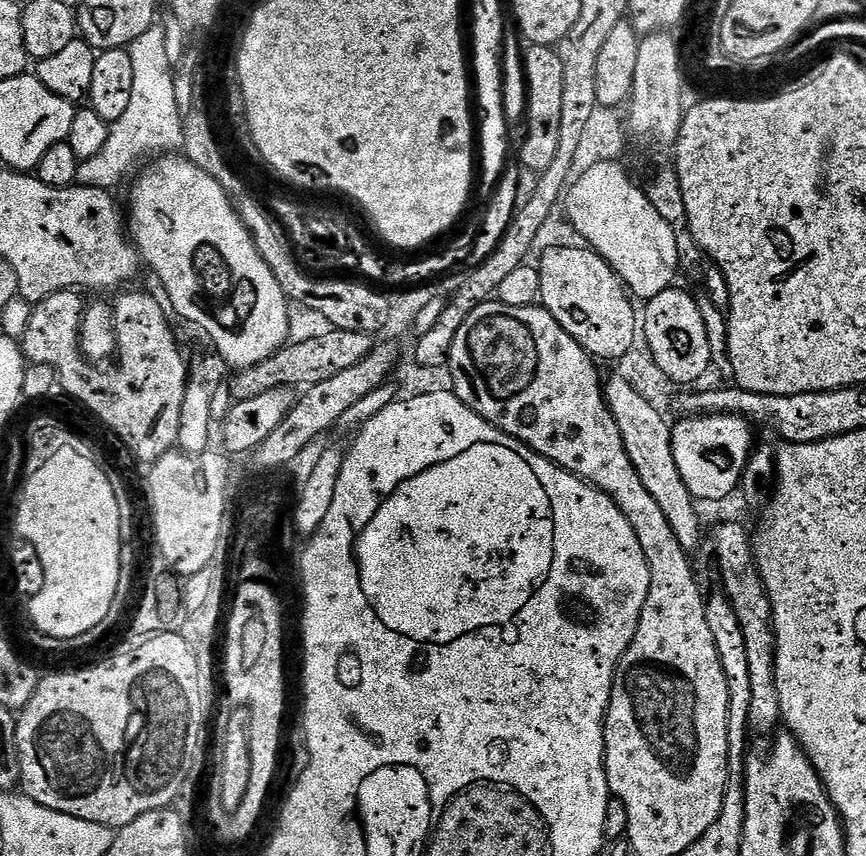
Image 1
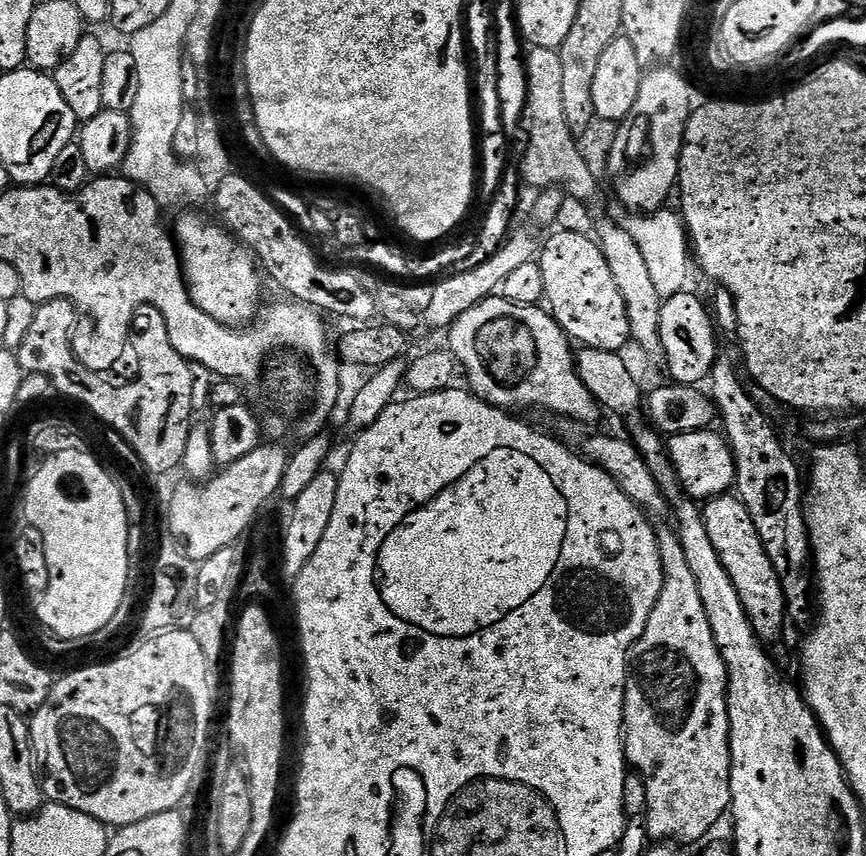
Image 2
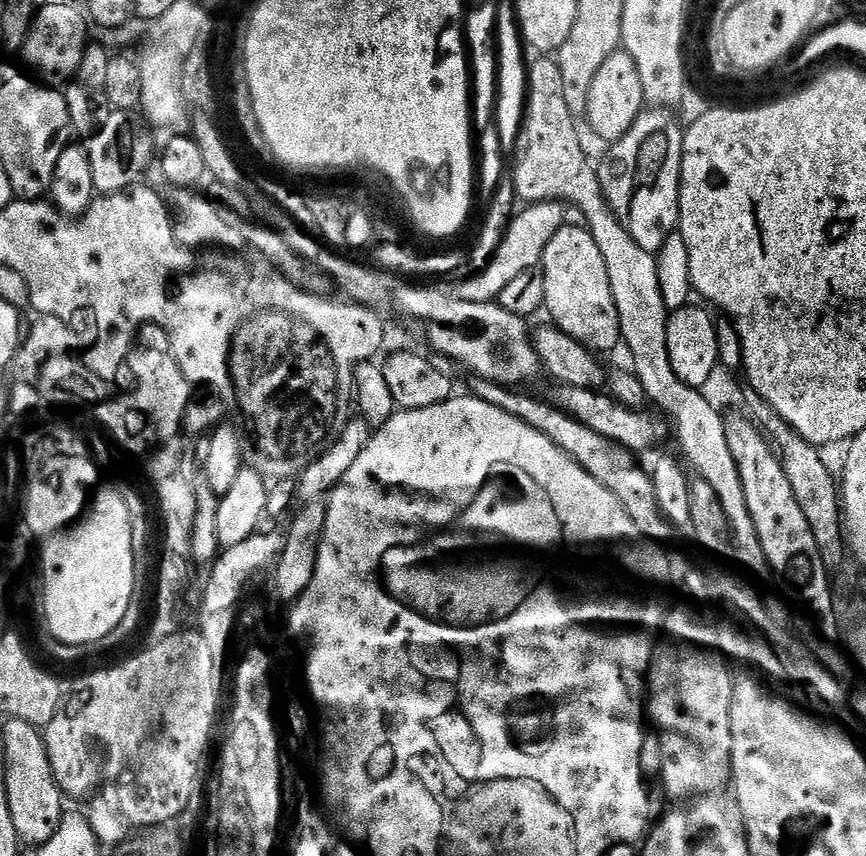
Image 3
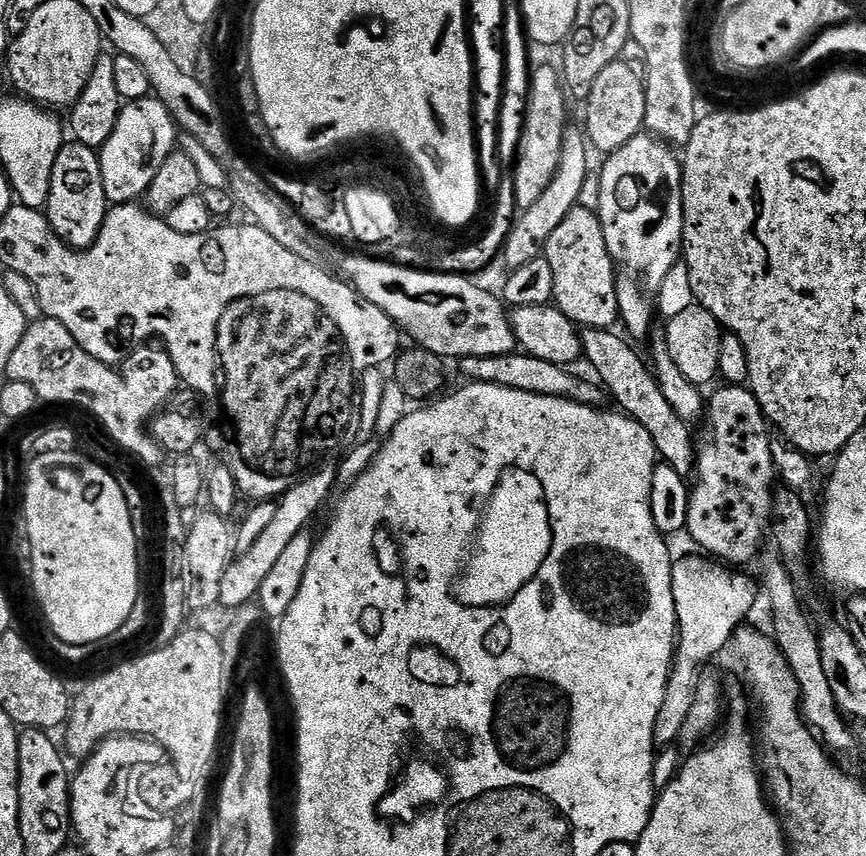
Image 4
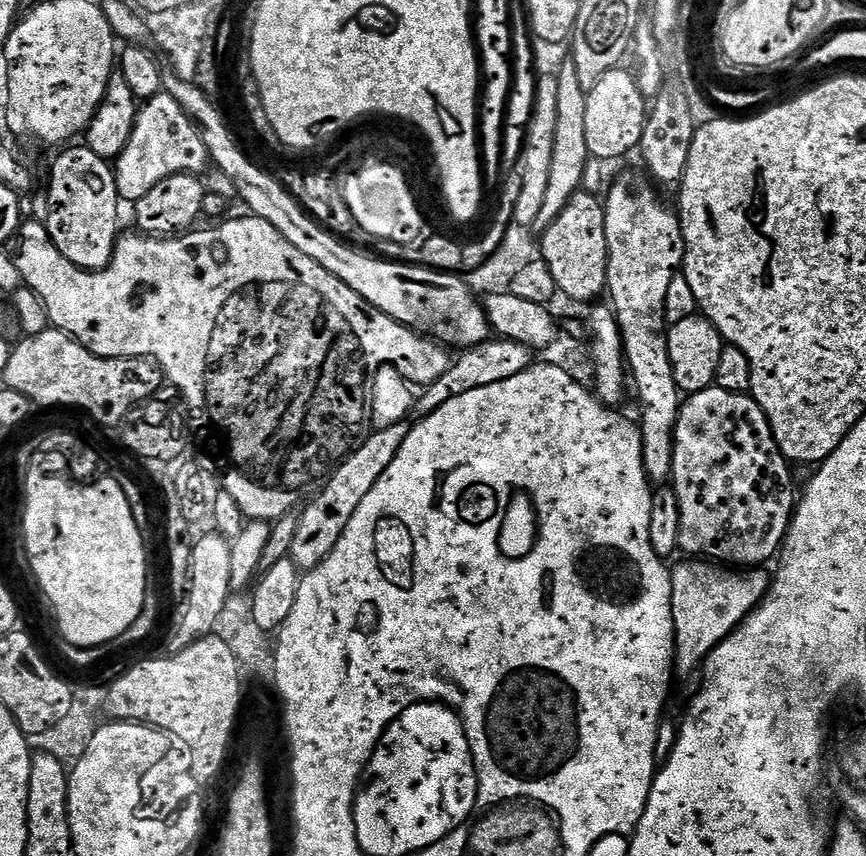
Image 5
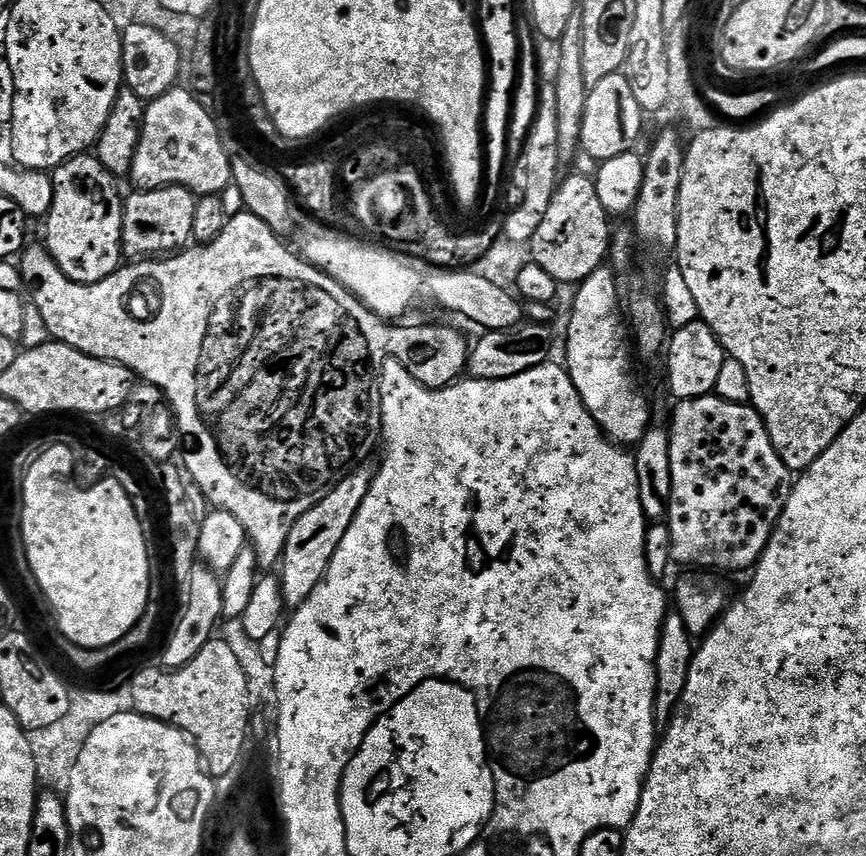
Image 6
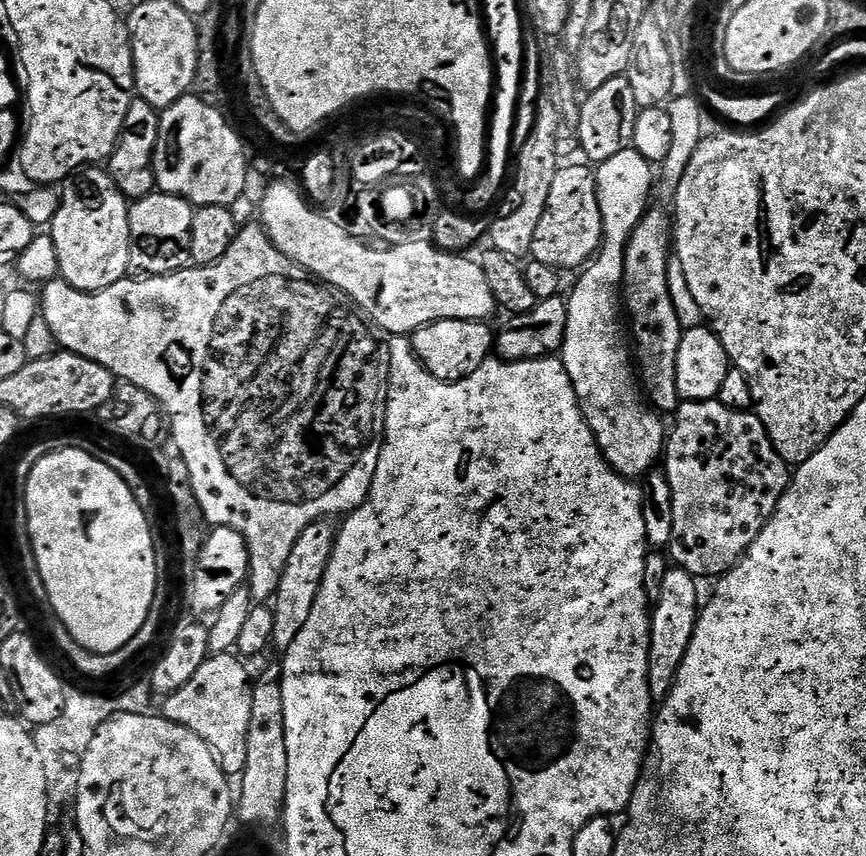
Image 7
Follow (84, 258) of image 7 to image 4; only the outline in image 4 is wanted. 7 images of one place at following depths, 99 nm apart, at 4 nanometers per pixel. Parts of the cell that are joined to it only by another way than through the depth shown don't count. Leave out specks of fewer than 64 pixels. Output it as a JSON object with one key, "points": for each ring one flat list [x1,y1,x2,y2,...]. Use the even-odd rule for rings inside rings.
{"points":[[75,142,65,143,54,162,46,205,46,215,57,238,69,248,83,250,92,247,92,243,98,238,102,222,108,217,109,207,106,190,102,186,97,149]]}

